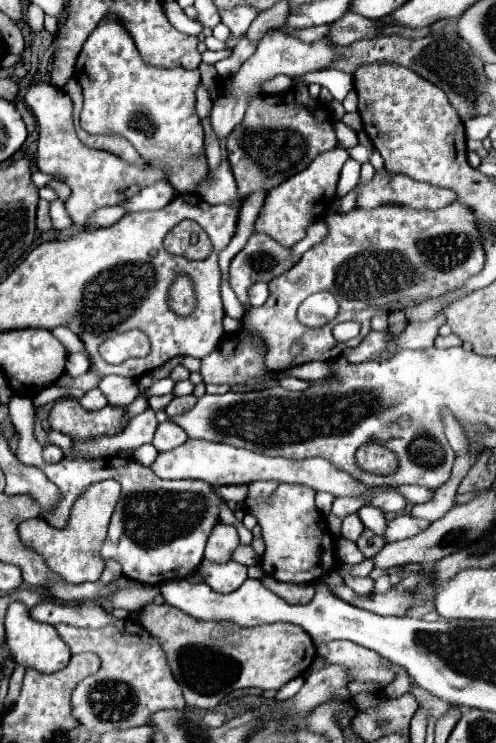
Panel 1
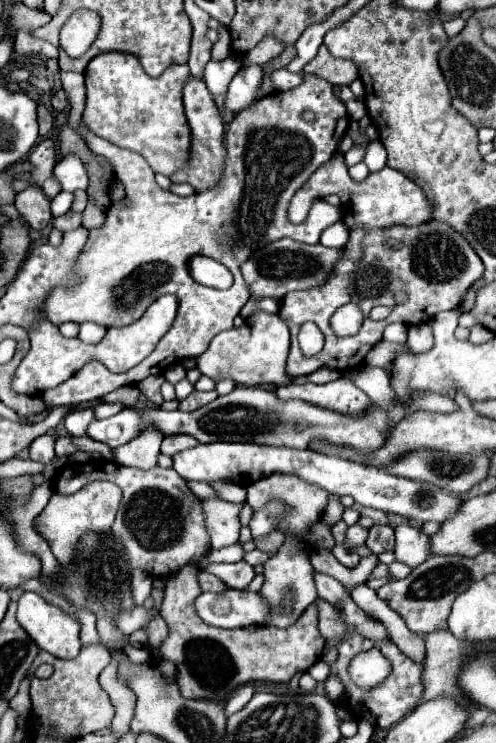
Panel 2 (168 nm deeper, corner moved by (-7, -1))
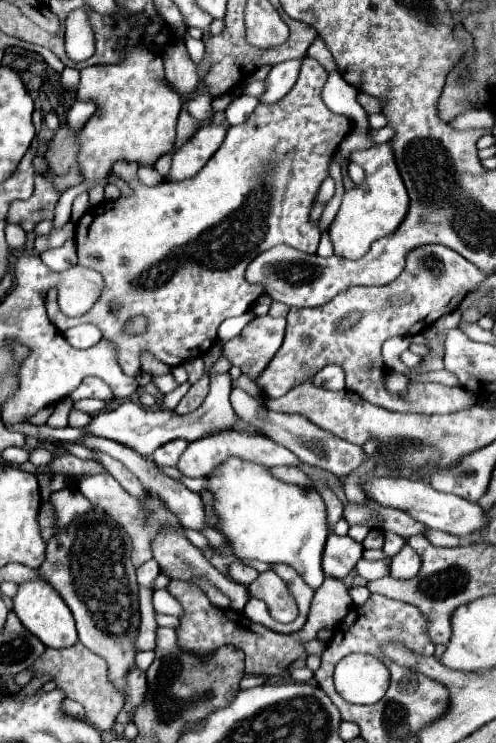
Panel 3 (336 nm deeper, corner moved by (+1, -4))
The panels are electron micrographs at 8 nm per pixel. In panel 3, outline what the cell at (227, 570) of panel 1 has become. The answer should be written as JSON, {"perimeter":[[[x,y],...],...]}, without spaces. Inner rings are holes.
{"perimeter":[[[235,561],[231,565],[231,569],[229,569],[229,575],[231,575],[233,581],[243,583],[243,585],[249,585],[249,583],[253,583],[257,579],[259,573],[257,573],[257,569],[253,569],[253,567],[249,567],[249,565],[241,563],[241,561]]]}

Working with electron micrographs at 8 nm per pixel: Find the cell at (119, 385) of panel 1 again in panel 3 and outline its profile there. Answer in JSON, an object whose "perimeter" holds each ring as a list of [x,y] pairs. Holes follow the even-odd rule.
{"perimeter":[[[71,409],[71,413],[69,413],[69,425],[71,425],[71,427],[85,427],[85,425],[89,425],[89,423],[91,423],[91,415],[89,415],[89,413]]]}

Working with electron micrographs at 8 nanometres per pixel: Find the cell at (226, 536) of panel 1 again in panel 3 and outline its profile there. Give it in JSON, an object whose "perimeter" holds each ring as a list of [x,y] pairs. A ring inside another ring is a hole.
{"perimeter":[[[85,435],[85,437],[81,437],[81,439],[77,439],[75,443],[79,443],[79,445],[85,445],[87,449],[95,449],[95,451],[103,451],[103,453],[107,453],[107,455],[111,455],[113,459],[117,459],[117,461],[121,461],[141,483],[143,483],[143,487],[147,489],[147,493],[151,493],[151,495],[155,495],[155,497],[159,497],[159,499],[163,499],[163,505],[167,507],[167,509],[171,509],[173,511],[173,515],[179,519],[179,523],[183,525],[183,527],[189,527],[189,529],[195,529],[195,531],[201,531],[203,527],[207,527],[205,525],[205,511],[203,511],[203,501],[201,501],[201,497],[199,497],[199,493],[193,493],[193,491],[189,491],[185,485],[181,485],[179,481],[175,481],[175,479],[171,479],[171,477],[167,477],[151,459],[147,459],[147,457],[143,457],[143,455],[139,455],[137,451],[131,451],[131,447],[127,447],[127,445],[123,445],[123,443],[115,443],[115,441],[111,441],[111,439],[103,439],[103,437],[93,437],[93,435]]]}

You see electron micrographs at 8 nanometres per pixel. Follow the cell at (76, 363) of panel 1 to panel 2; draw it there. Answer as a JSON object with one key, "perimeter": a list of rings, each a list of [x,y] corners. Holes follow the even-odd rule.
{"perimeter":[[[81,324],[81,330],[79,330],[78,337],[85,343],[99,343],[105,336],[105,328],[103,326],[97,326],[97,324]]]}

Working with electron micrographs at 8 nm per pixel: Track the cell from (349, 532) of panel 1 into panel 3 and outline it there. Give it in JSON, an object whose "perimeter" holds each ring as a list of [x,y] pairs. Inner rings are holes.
{"perimeter":[[[331,533],[327,537],[327,545],[323,551],[323,571],[327,577],[337,577],[343,579],[355,563],[363,555],[363,545],[353,541],[351,537],[339,537]]]}

